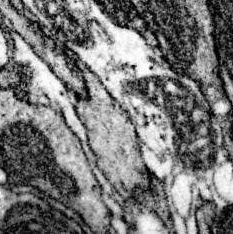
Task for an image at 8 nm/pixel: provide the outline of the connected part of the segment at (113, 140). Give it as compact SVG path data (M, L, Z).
M65 49L67 55L75 59L79 70L85 76L85 84L89 90L89 98L79 98L77 96L77 112L81 116L81 120L85 124L88 131L88 140L91 150L97 156L97 164L101 168L101 172L107 176L107 180L115 186L115 190L125 198L131 200L135 196L135 190L139 188L147 188L149 190L149 170L143 162L139 144L137 144L137 136L135 136L135 126L131 124L127 112L119 106L115 100L109 96L109 92L103 88L103 84L97 80L95 74L91 74L73 52Z

